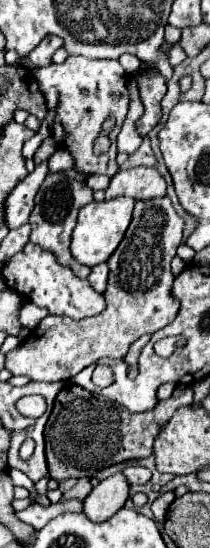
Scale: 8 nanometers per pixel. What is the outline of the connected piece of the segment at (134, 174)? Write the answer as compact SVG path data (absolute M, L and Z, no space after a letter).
M132 168L112 176L106 188L106 200L130 196L134 200L152 200L166 196L166 182L156 168Z

